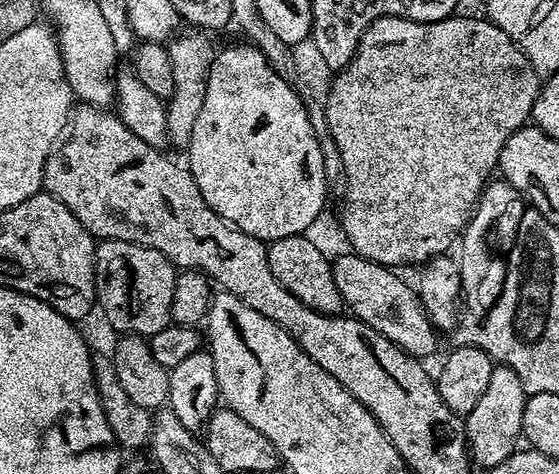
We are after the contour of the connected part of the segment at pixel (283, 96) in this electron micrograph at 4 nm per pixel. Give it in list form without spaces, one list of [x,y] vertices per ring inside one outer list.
[[[242,44],[243,46],[227,46],[224,50],[220,49],[216,53],[215,59],[211,61],[209,76],[205,84],[205,98],[201,100],[201,112],[197,112],[197,121],[193,123],[193,136],[191,143],[185,147],[185,165],[191,171],[193,180],[197,188],[201,188],[201,196],[205,196],[205,204],[217,212],[229,224],[233,224],[241,232],[245,232],[254,238],[260,238],[264,244],[270,244],[281,240],[285,236],[294,234],[306,235],[307,230],[319,218],[319,213],[323,210],[323,205],[327,202],[327,187],[329,181],[326,176],[325,164],[322,162],[321,148],[319,147],[319,138],[313,132],[313,125],[309,122],[306,108],[297,92],[293,90],[281,78],[275,74],[270,66],[269,60],[258,50],[256,46]]]

